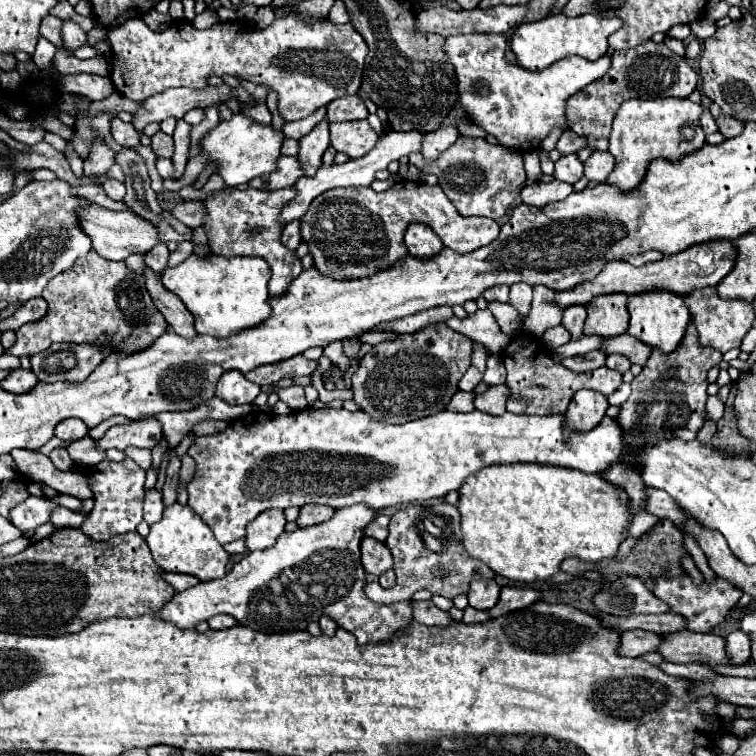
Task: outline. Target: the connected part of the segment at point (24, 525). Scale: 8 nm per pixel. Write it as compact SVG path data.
M28 497L24 503L20 503L20 505L16 505L12 509L10 521L20 531L32 531L38 525L50 521L50 515L52 515L52 511L56 507L58 505L52 499L48 499L48 497Z

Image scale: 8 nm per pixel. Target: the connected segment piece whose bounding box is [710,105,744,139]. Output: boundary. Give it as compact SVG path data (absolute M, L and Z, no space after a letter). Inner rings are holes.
M710 105L710 113L714 115L714 119L716 119L716 123L718 123L718 131L720 131L726 139L728 139L728 137L736 137L736 135L742 133L744 123L738 121L738 119L734 119L734 117L724 115L724 113L720 111L720 107Z

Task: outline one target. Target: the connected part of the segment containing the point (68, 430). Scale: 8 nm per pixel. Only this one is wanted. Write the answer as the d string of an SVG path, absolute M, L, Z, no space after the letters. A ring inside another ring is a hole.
M64 419L56 425L56 437L70 443L70 441L78 441L88 433L88 427L80 421L80 419Z

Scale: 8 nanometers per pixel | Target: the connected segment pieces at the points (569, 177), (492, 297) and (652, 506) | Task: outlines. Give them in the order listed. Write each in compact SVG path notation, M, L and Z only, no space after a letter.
M566 155L556 161L554 179L574 185L582 177L582 161L576 155Z
M500 285L500 287L492 287L492 289L484 291L484 299L486 299L486 301L508 303L508 291L510 291L510 287L504 287L504 285Z
M646 487L644 489L646 493L646 501L642 505L642 511L650 513L650 515L656 515L660 519L676 519L676 503L672 503L670 495L666 491L660 491L660 489L654 489L654 487Z

